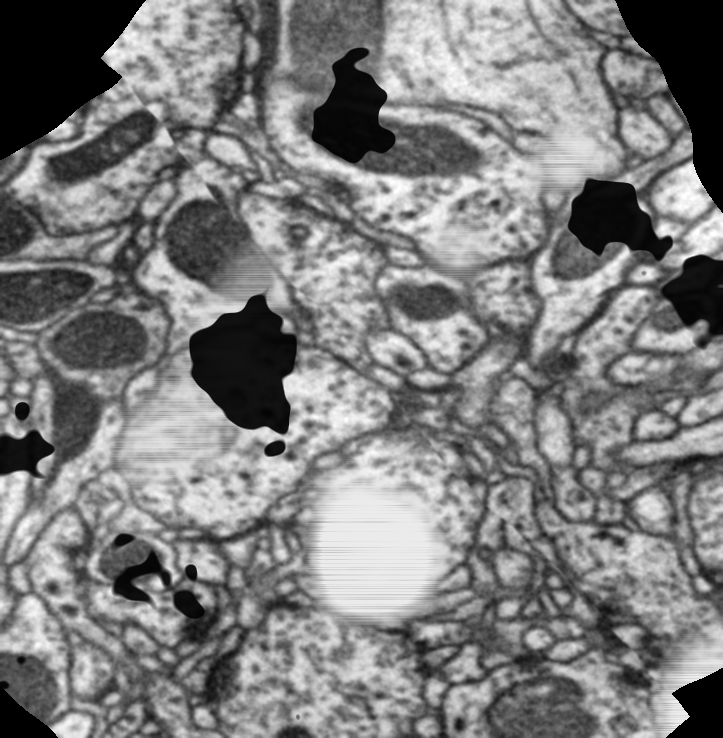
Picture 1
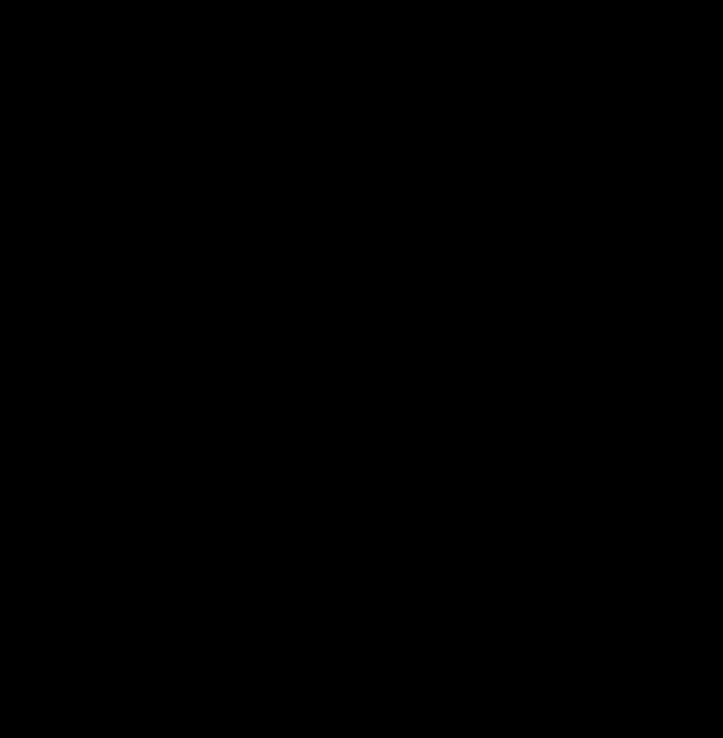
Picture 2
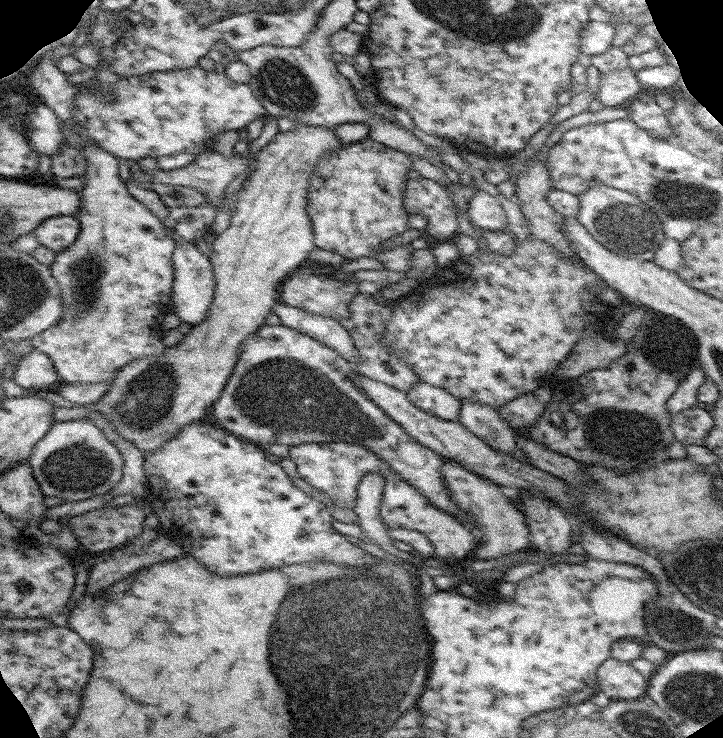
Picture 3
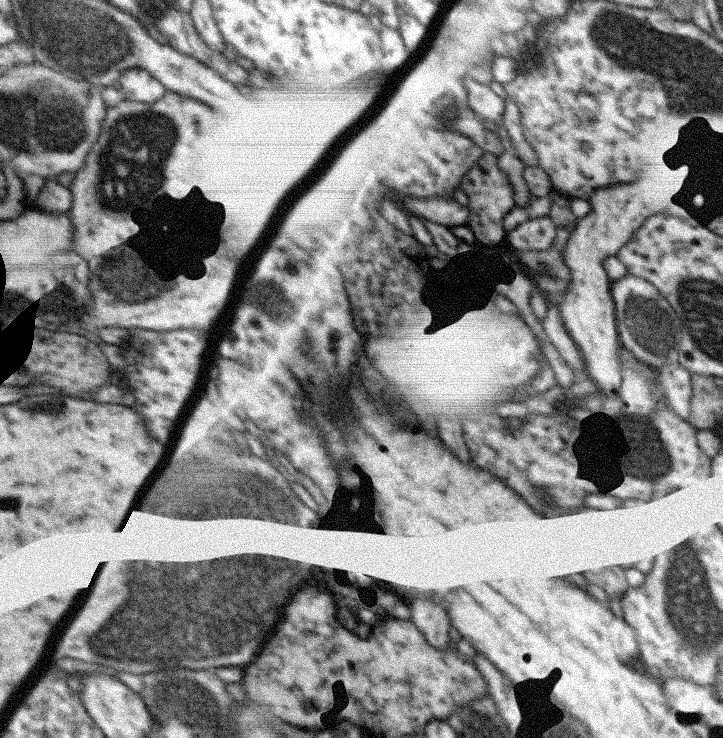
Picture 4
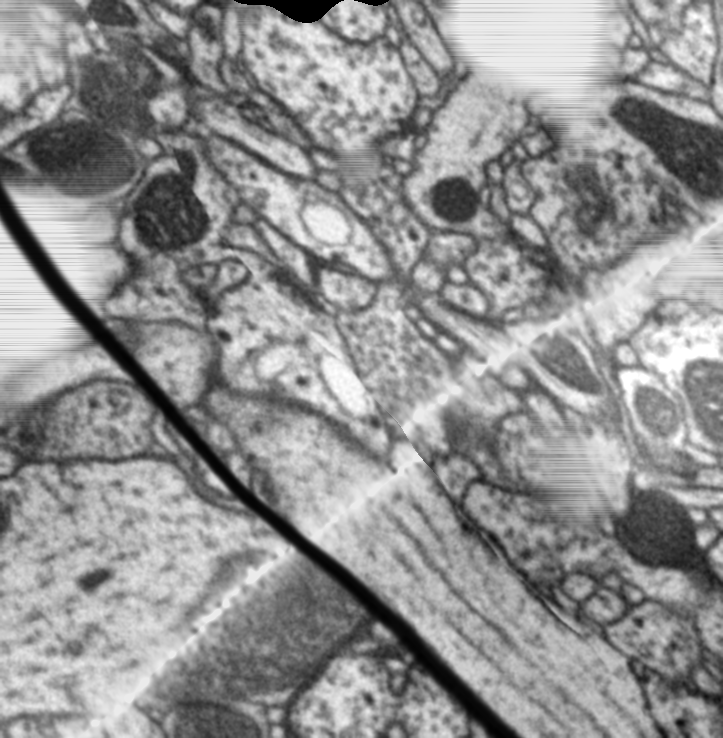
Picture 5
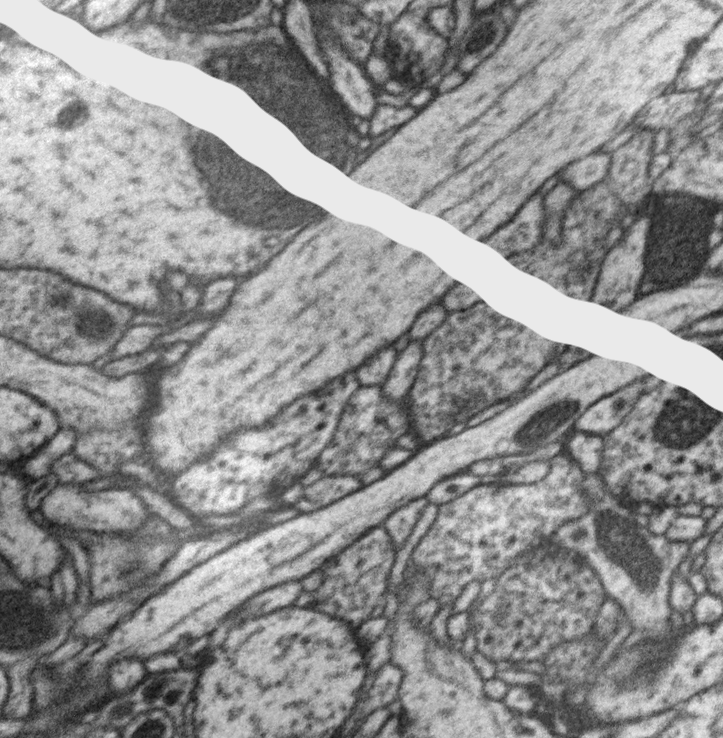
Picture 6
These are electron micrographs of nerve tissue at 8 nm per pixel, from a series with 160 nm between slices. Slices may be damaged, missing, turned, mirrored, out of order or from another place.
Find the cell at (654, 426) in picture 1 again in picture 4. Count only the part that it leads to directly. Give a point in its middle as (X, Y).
(138, 84)

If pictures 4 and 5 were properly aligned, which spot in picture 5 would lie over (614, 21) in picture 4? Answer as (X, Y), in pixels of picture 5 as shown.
(623, 101)

